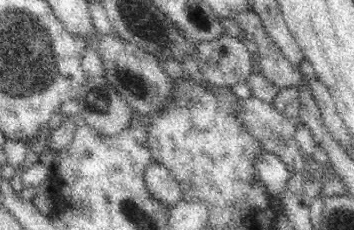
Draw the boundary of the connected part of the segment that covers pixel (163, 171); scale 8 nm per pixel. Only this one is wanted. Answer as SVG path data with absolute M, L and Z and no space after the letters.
M154 162L149 164L145 172L145 184L146 189L150 191L150 197L158 205L172 209L181 202L180 187L165 166Z

